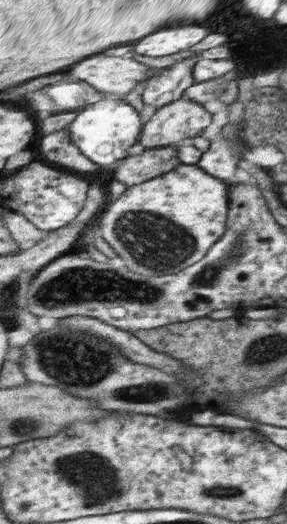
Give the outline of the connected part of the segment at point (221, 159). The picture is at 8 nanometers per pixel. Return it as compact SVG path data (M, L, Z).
M243 107L237 108L236 111L237 118L233 123L222 126L220 133L211 142L209 149L202 154L201 161L197 164L203 172L209 172L209 176L227 182L231 182L231 178L235 176L237 164L248 146L244 140Z

